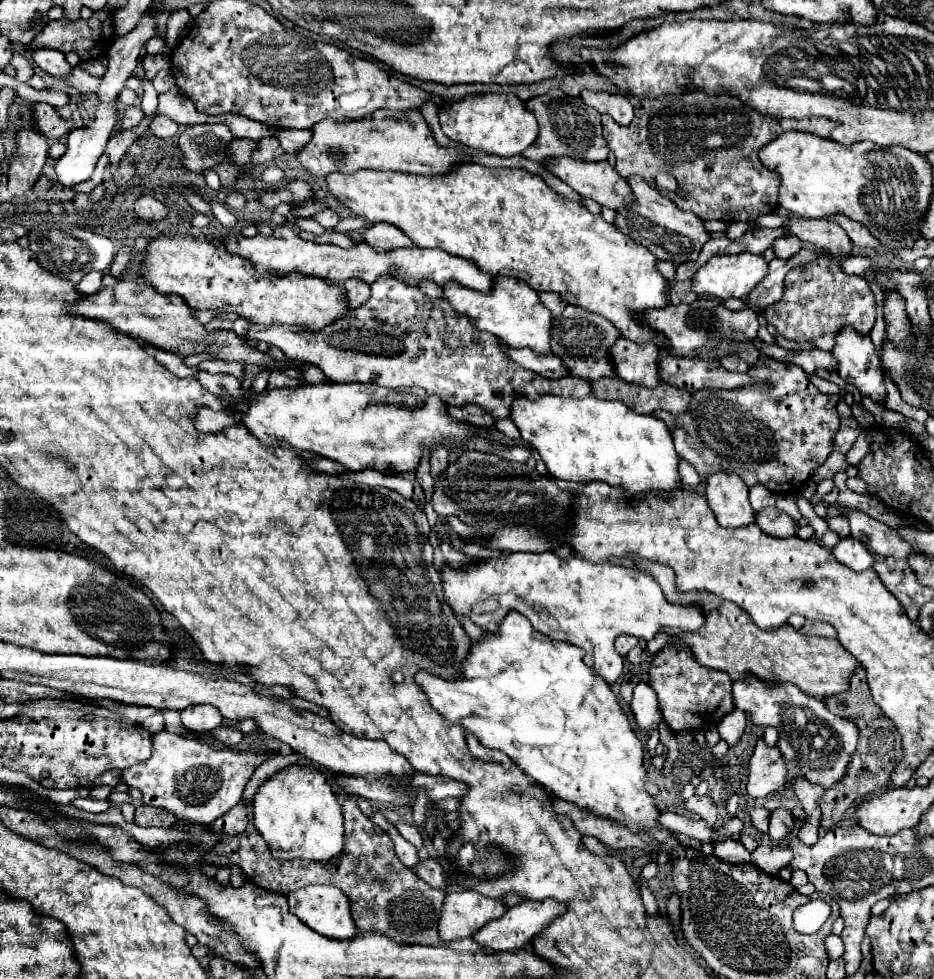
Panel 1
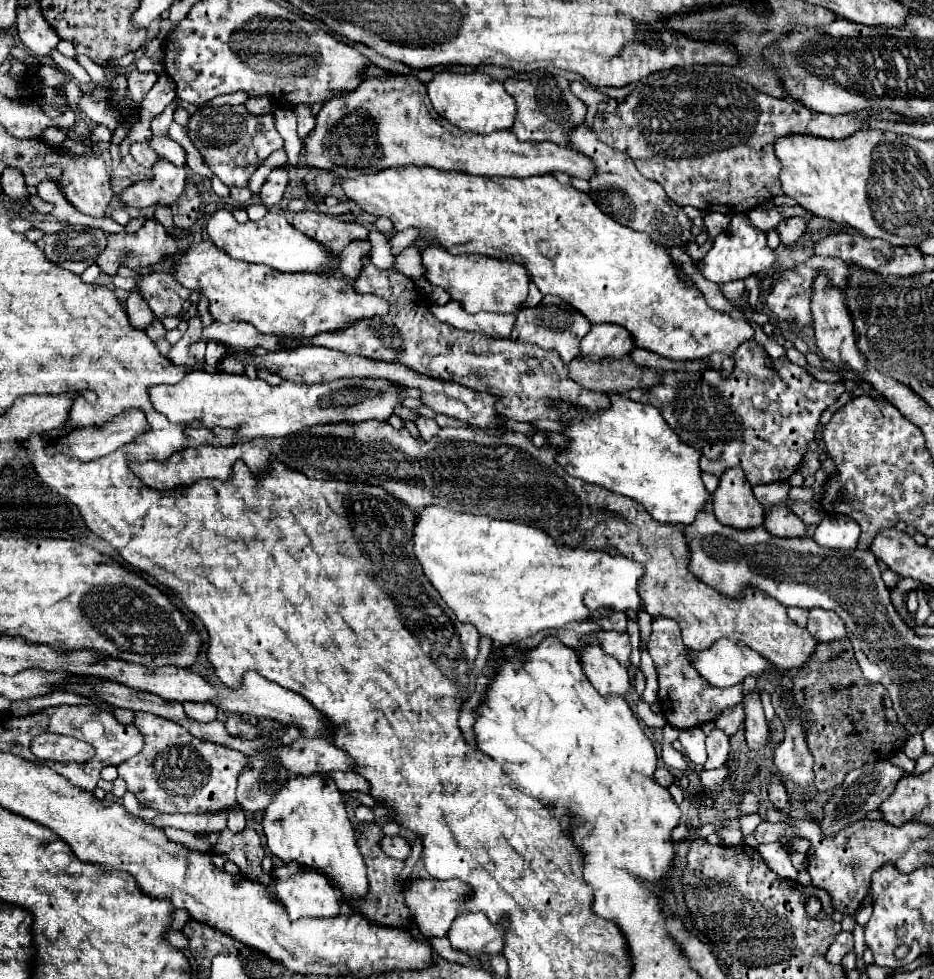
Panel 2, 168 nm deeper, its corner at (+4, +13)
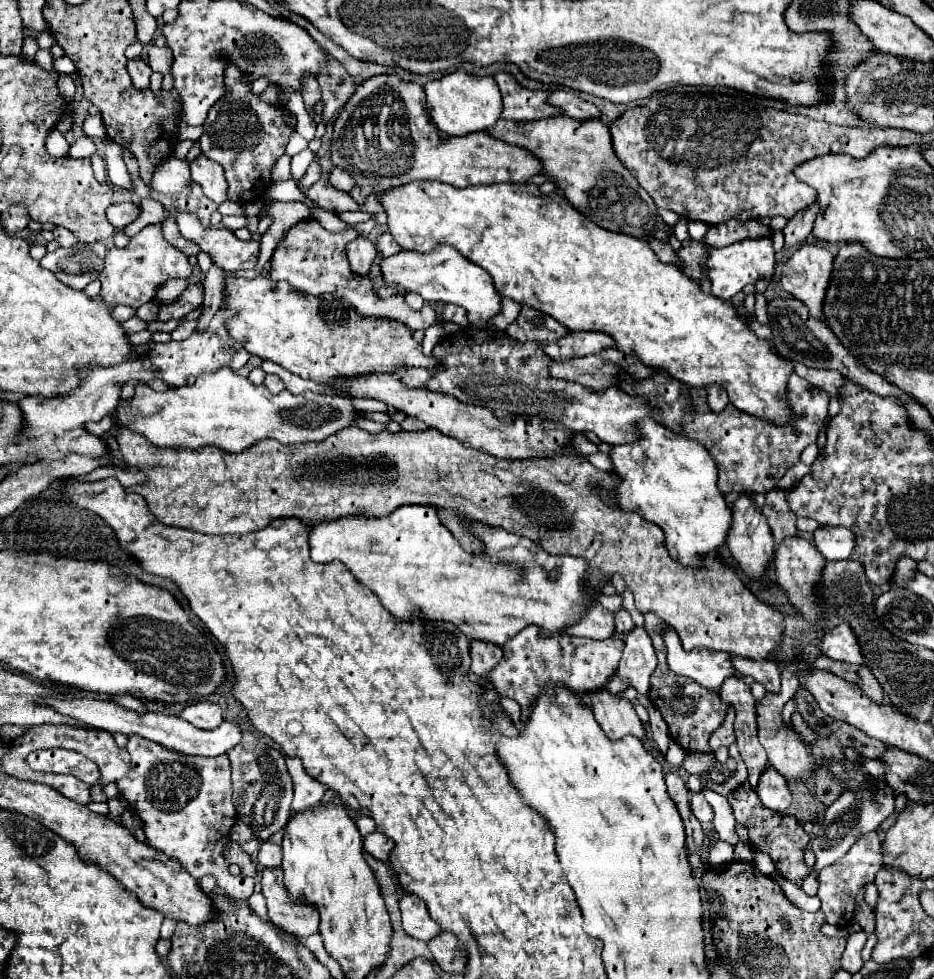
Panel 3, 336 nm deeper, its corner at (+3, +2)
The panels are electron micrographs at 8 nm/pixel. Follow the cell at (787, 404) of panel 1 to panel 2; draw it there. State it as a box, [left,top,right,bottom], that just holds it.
[640,341,844,485]

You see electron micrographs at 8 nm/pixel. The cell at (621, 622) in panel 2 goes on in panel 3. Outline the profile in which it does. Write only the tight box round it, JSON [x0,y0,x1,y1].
[565,604,615,640]

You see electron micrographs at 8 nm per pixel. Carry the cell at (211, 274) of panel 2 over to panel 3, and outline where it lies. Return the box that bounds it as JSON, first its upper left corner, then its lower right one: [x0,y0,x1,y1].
[223,276,439,382]

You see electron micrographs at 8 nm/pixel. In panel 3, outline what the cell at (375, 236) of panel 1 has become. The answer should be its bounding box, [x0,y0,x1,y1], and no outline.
[377,232,401,256]

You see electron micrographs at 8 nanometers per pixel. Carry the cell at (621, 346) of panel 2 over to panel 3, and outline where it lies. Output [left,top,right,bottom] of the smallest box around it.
[541,332,615,362]

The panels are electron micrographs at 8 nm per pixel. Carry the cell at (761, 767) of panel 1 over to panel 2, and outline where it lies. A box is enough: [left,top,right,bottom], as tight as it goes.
[744,691,768,751]

